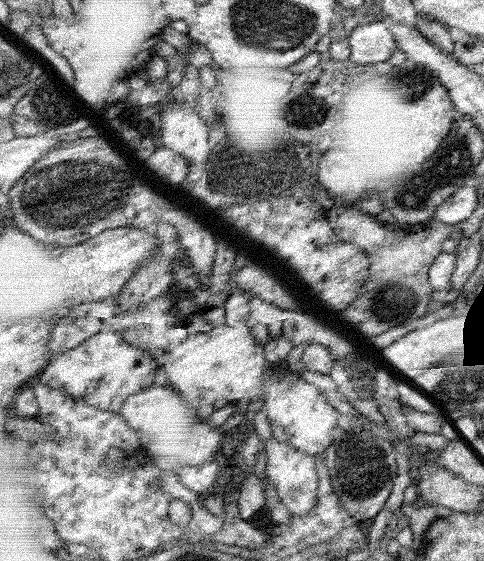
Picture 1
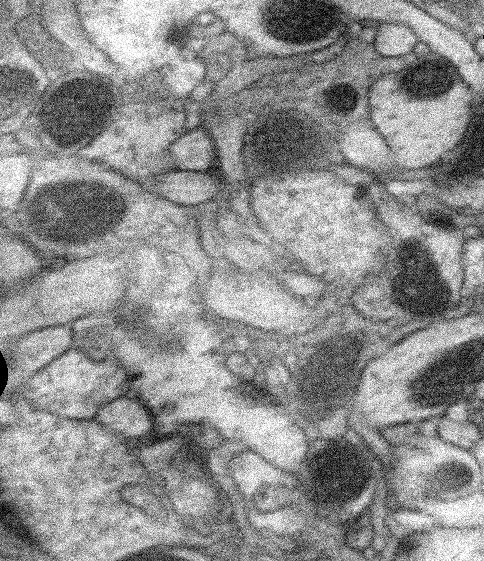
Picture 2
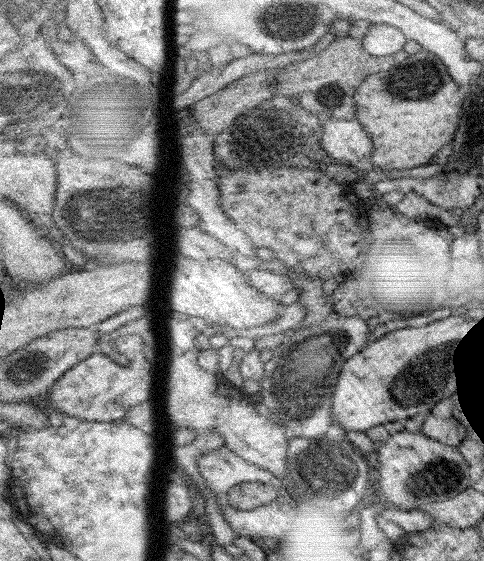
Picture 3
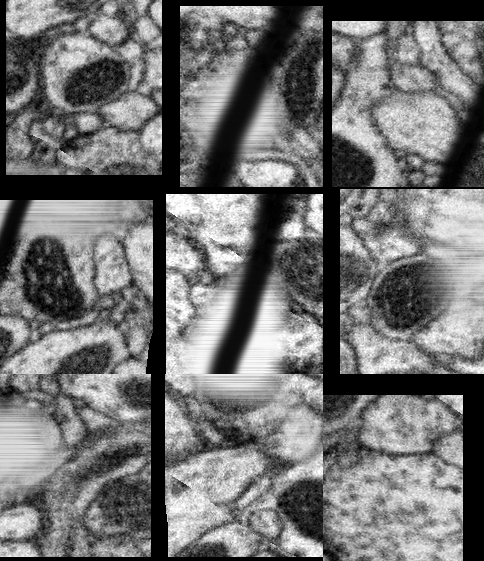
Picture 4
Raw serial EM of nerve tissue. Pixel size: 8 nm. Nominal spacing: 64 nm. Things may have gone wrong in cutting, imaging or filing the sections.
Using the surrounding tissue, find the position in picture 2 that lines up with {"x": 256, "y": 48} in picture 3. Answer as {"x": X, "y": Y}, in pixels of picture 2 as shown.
{"x": 272, "y": 49}

